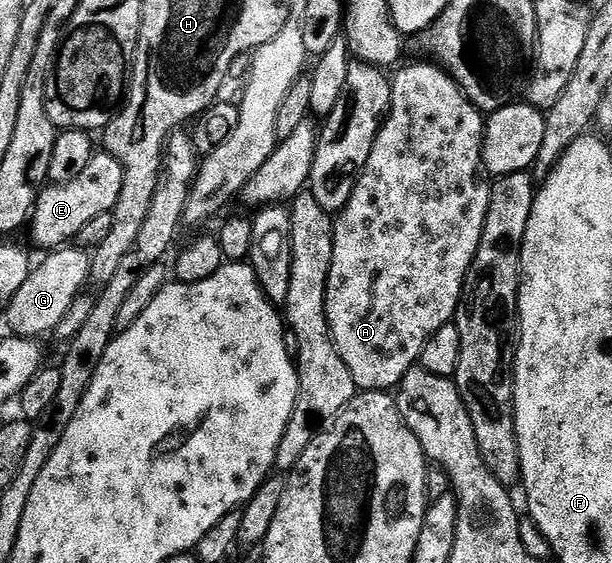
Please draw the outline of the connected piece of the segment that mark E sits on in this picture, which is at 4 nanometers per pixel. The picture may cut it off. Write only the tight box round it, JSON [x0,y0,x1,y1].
[31,151,124,247]

